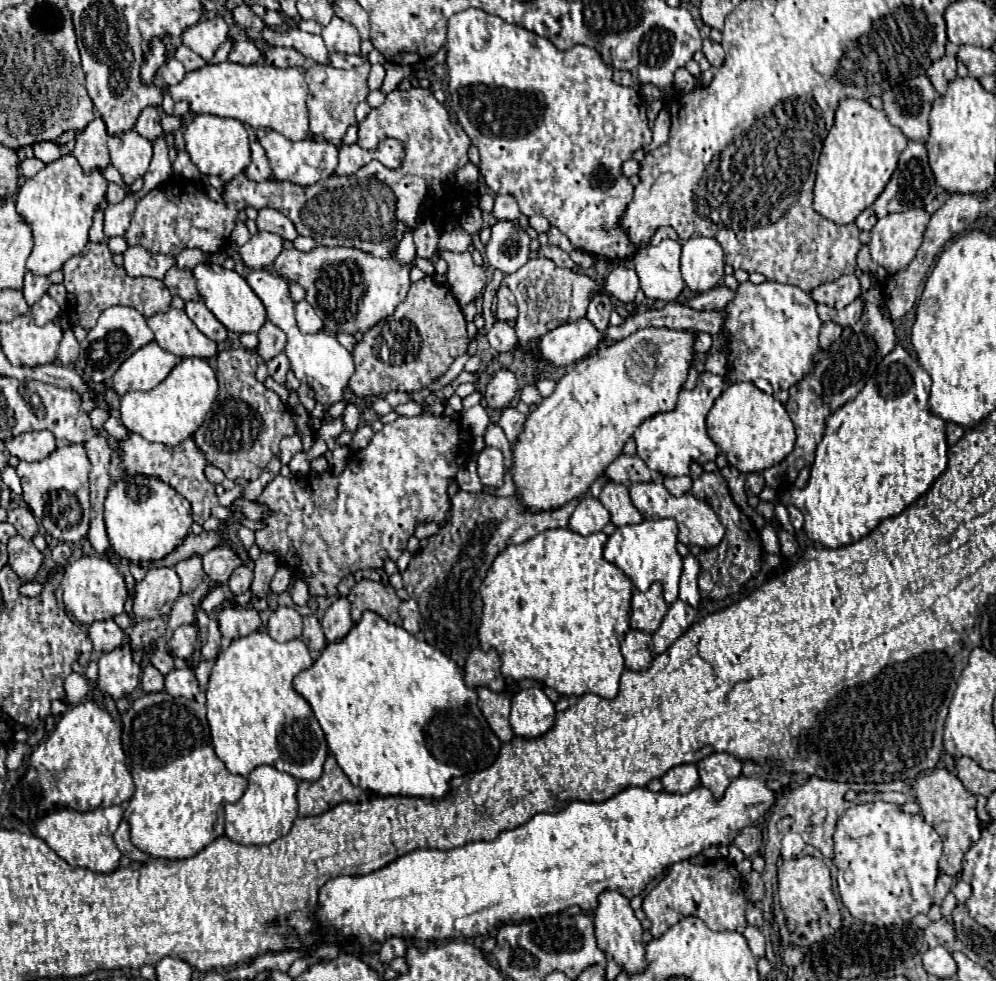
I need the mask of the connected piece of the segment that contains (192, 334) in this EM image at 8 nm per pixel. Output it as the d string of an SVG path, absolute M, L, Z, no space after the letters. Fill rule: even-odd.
M170 308L164 314L154 314L148 318L148 326L156 334L158 346L174 356L214 358L218 354L218 344L206 338L184 310Z

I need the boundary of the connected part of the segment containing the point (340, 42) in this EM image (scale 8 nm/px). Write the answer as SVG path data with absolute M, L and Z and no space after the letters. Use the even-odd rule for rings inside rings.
M334 16L330 20L330 24L322 28L322 38L330 52L342 52L342 54L358 54L360 52L358 30L338 16Z

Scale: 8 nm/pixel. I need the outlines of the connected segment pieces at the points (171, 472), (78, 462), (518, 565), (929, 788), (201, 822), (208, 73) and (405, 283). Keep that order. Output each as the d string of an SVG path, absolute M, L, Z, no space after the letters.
M130 434L126 440L118 440L116 448L120 450L120 468L126 474L158 478L164 484L172 486L176 492L180 492L192 504L192 518L196 524L204 524L210 518L210 510L218 506L214 484L210 484L208 478L204 476L204 468L208 466L208 460L192 438L188 438L180 446L169 448L164 444L152 444L144 440L140 434Z
M82 444L60 446L48 458L40 462L20 462L16 472L22 480L24 500L34 512L36 520L56 540L78 542L88 534L90 526L90 502L88 502L88 472L90 460Z
M554 528L540 532L518 546L510 544L494 558L492 568L480 586L484 612L478 638L484 652L490 648L498 652L506 678L534 678L558 690L562 696L592 692L602 698L614 698L618 694L618 680L624 670L620 642L626 636L634 586L616 564L604 560L602 550L606 540L608 536L604 532L582 536L568 528Z
M936 768L930 774L922 774L916 780L916 800L920 804L922 816L944 840L944 856L940 858L940 872L948 876L958 876L962 870L964 854L980 838L980 826L976 818L976 796L966 790L966 786L950 774L946 768Z
M168 692L144 694L122 716L122 748L126 764L134 778L136 792L128 802L124 820L130 826L130 840L142 852L154 858L190 858L224 834L224 804L238 802L248 788L244 776L230 774L224 762L216 756L206 706L188 698L174 698Z
M230 60L220 64L206 64L198 70L186 72L184 80L168 86L168 94L174 102L186 100L190 104L190 116L214 114L240 120L252 128L270 128L284 134L290 140L312 138L308 134L308 84L304 68L274 68L262 62L242 66Z
M316 246L310 252L298 252L294 248L282 250L274 262L274 270L306 290L306 302L314 306L316 314L322 318L324 330L330 334L368 332L394 312L410 288L410 266L400 266L396 258L372 258L356 248Z

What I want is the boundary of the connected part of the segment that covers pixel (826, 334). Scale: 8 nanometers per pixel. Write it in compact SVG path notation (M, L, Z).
M826 322L822 326L822 332L820 332L820 346L822 348L828 348L836 338L840 338L842 334L842 326L836 324L836 322Z

